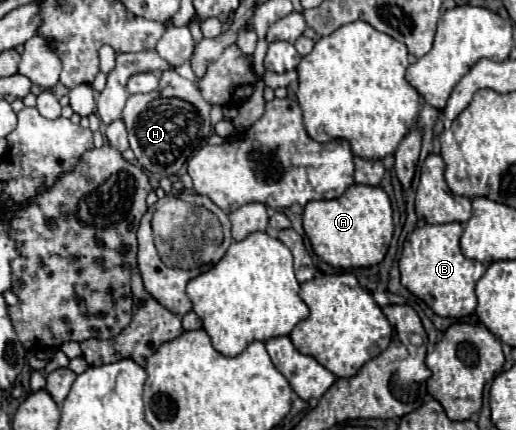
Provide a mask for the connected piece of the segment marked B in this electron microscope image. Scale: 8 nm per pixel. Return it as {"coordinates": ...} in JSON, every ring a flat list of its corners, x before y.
{"coordinates":[[461,223,419,225,411,235,407,235,399,259,401,285,425,301,437,315,451,319,463,319,475,311,475,283,485,273,485,267,479,261,463,257,459,249,461,231]]}

